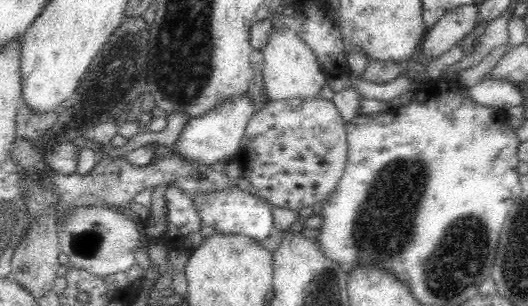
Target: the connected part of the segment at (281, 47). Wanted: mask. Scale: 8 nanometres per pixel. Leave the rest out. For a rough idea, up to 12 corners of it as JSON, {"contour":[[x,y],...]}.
{"contour":[[290,29],[261,50],[266,102],[315,99],[326,85],[314,52]]}

